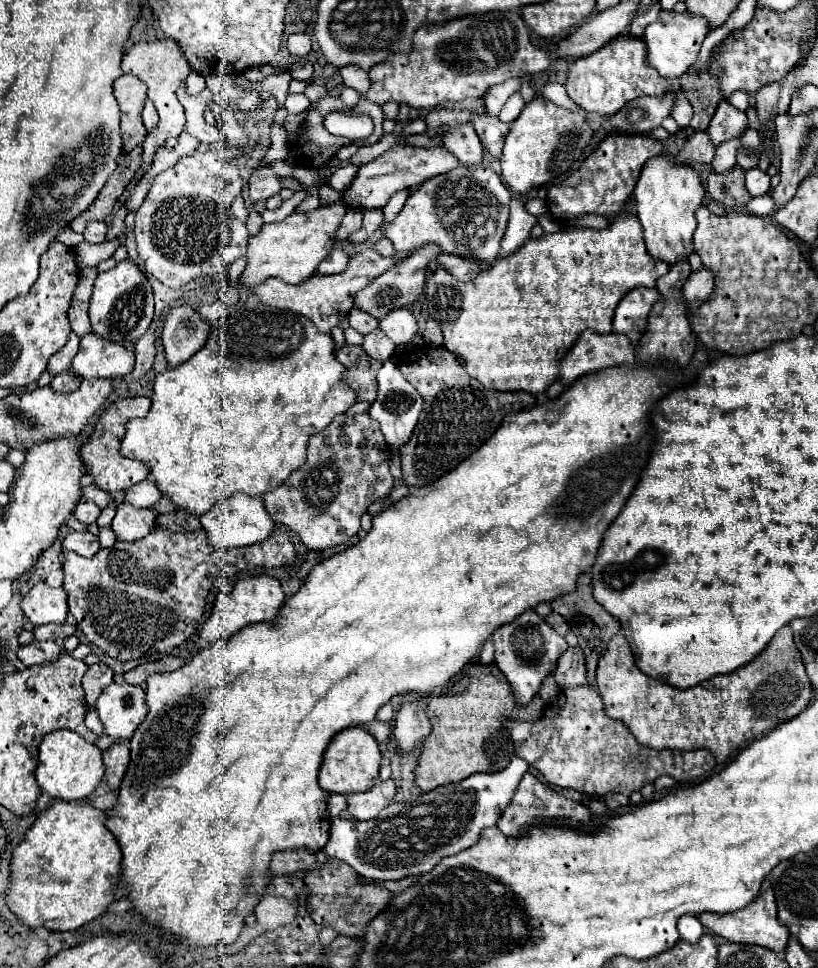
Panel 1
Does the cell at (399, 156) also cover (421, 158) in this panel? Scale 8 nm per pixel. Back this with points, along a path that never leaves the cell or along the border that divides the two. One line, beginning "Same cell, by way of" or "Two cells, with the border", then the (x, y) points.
Same cell, by way of (411, 163)

